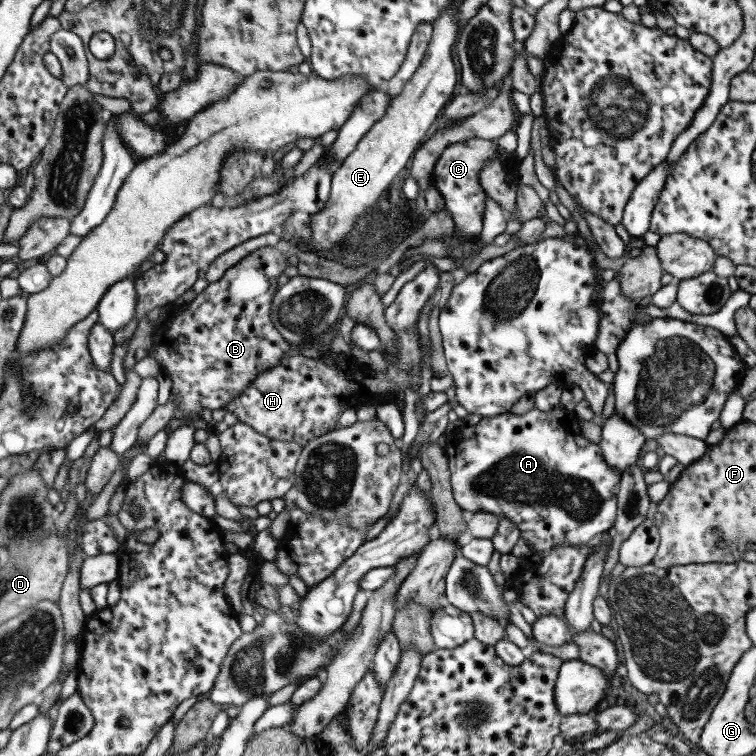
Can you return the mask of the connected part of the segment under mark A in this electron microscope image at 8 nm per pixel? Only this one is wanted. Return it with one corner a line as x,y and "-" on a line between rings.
560,406
544,411
534,408
525,414
514,414
512,411
508,411
493,417
482,417
482,420
474,426
464,424
462,427
458,427
456,431
452,431
441,442
448,458
452,494
454,494
456,504
465,512
496,514
501,519
508,519
510,522
514,522
520,531
520,536
532,546
534,551
539,553
550,552
552,548
564,546
564,544
580,546
580,544
592,542
601,533
608,531
614,526
614,521
616,521
617,517
617,494
621,475
618,472
614,472
608,466
608,462
604,460
604,454
602,454
601,448
582,435
580,422
581,420
577,418
577,415
573,411
569,411
565,407

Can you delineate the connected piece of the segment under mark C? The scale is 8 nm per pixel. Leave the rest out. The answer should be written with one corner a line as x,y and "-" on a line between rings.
470,138
448,146
438,158
432,172
432,185
442,194
444,209
454,220
456,239
476,239
482,233
484,210
486,210
486,191
482,188
479,175
502,149
493,141
484,138

